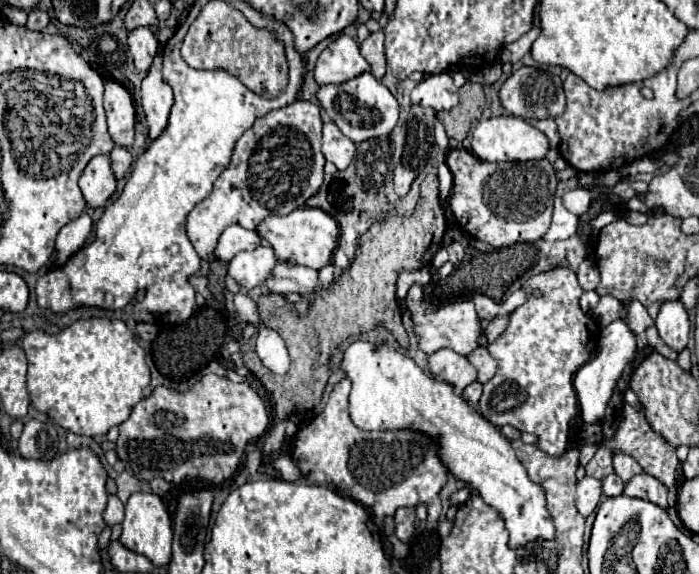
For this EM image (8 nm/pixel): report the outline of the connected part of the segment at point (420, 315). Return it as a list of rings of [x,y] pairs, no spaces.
[[[413,285],[407,295],[407,309],[411,311],[411,317],[415,321],[415,331],[419,335],[419,347],[427,355],[431,355],[443,347],[449,347],[449,349],[457,351],[459,355],[469,355],[473,349],[479,347],[477,339],[483,333],[483,329],[481,329],[481,319],[475,313],[473,301],[457,299],[457,301],[447,301],[443,305],[435,305],[433,301],[425,299],[421,285]]]

